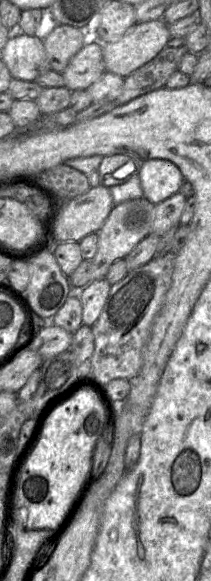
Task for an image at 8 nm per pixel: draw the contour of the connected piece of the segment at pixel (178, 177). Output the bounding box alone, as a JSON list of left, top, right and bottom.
[139,159,184,204]

